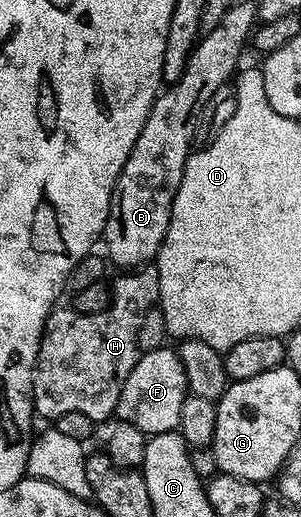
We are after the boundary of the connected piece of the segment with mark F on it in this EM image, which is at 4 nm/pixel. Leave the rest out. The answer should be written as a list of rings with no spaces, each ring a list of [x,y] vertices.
[[[165,346],[157,347],[140,358],[135,368],[131,370],[131,375],[124,382],[123,390],[119,396],[119,404],[116,406],[115,416],[120,421],[135,424],[147,436],[177,430],[183,404],[190,395],[187,372],[183,372],[183,360],[177,355],[176,349],[167,350],[166,348]]]

